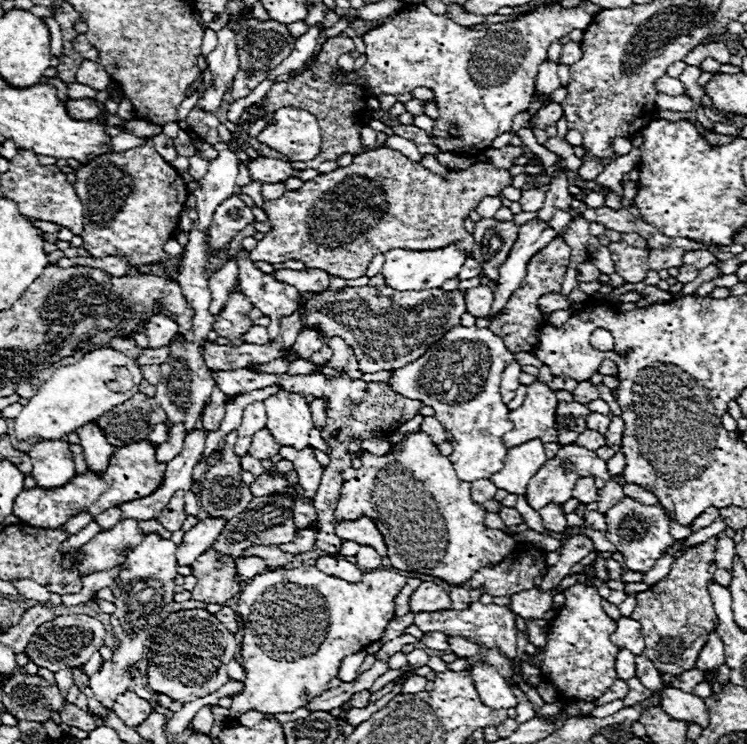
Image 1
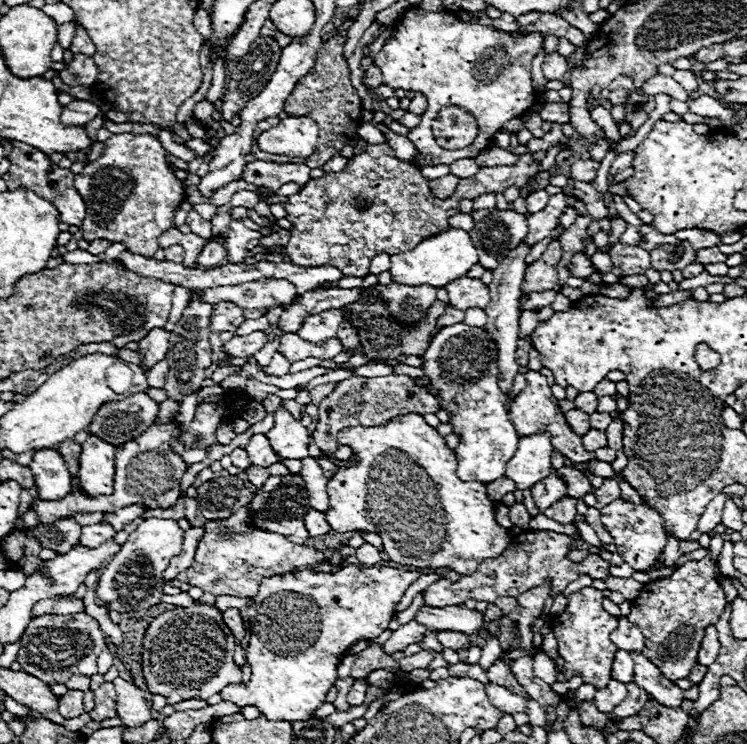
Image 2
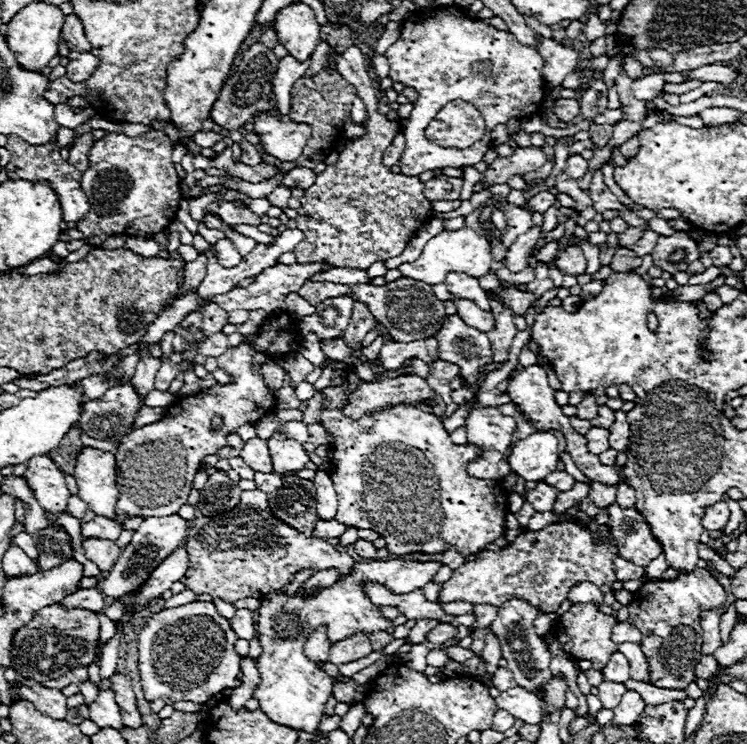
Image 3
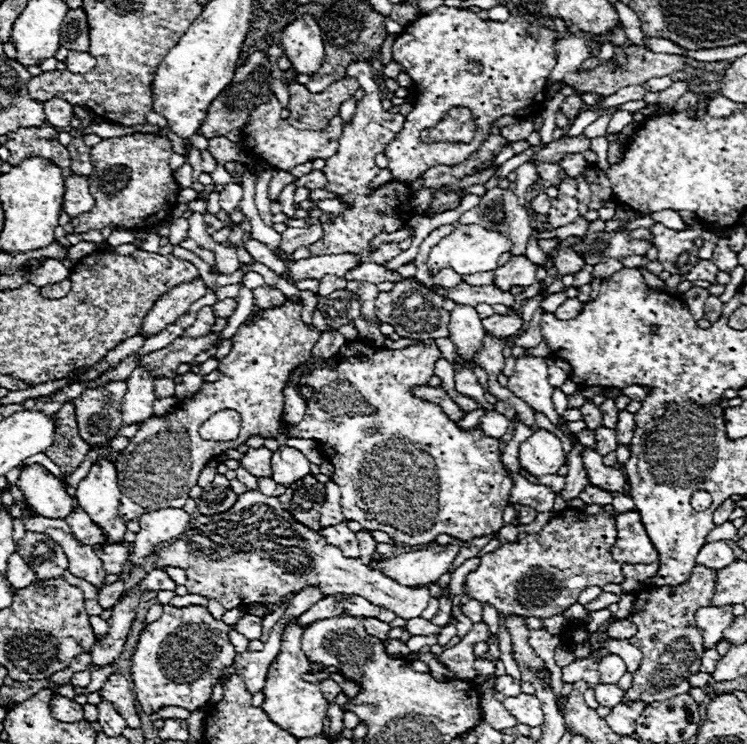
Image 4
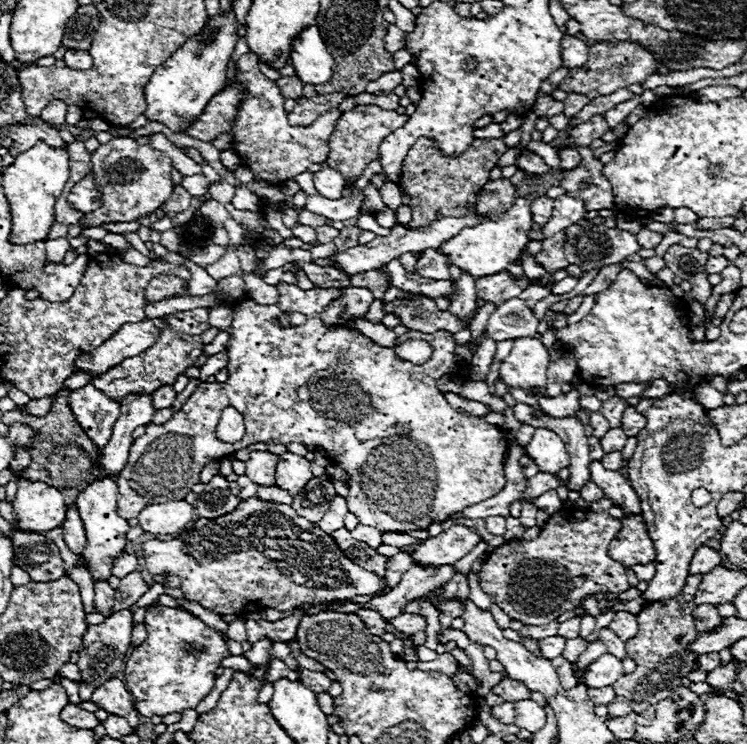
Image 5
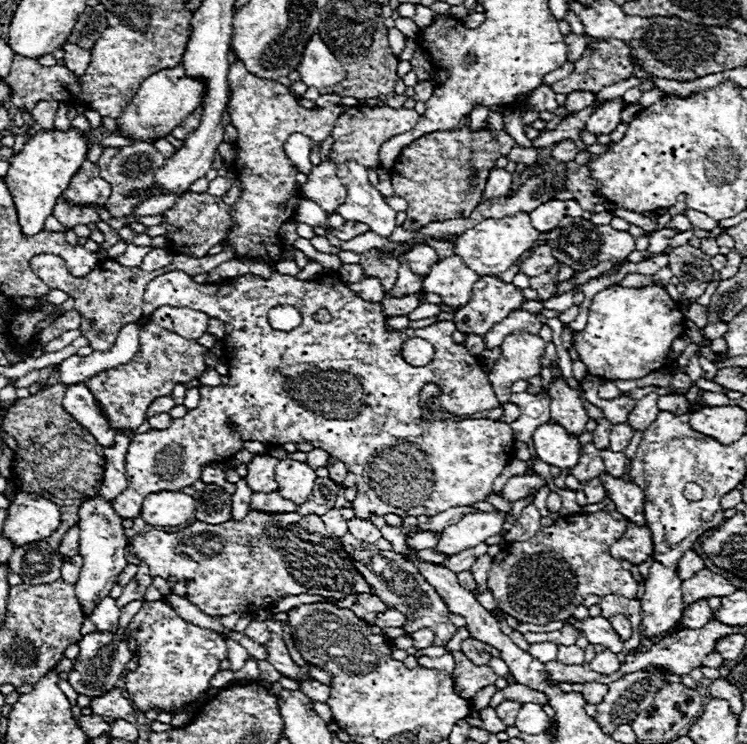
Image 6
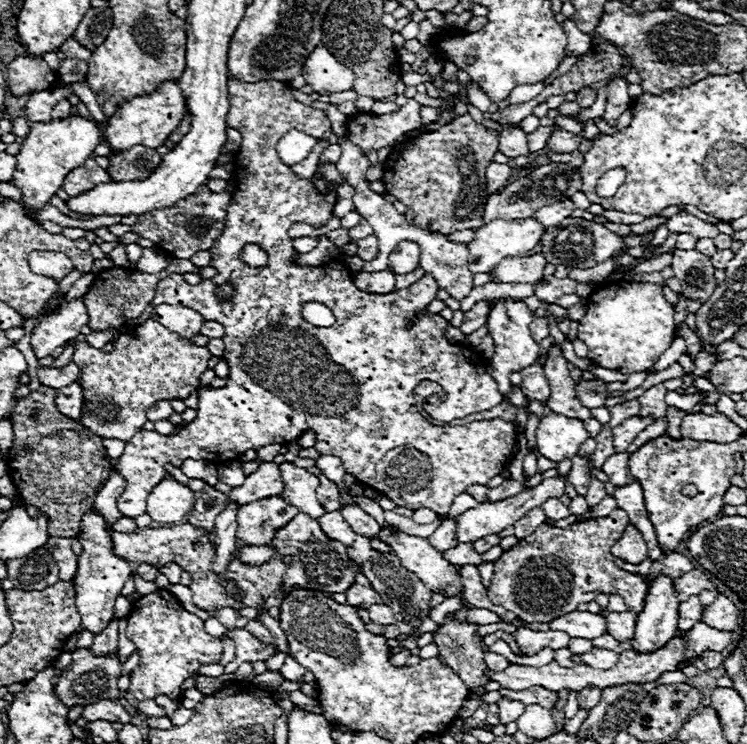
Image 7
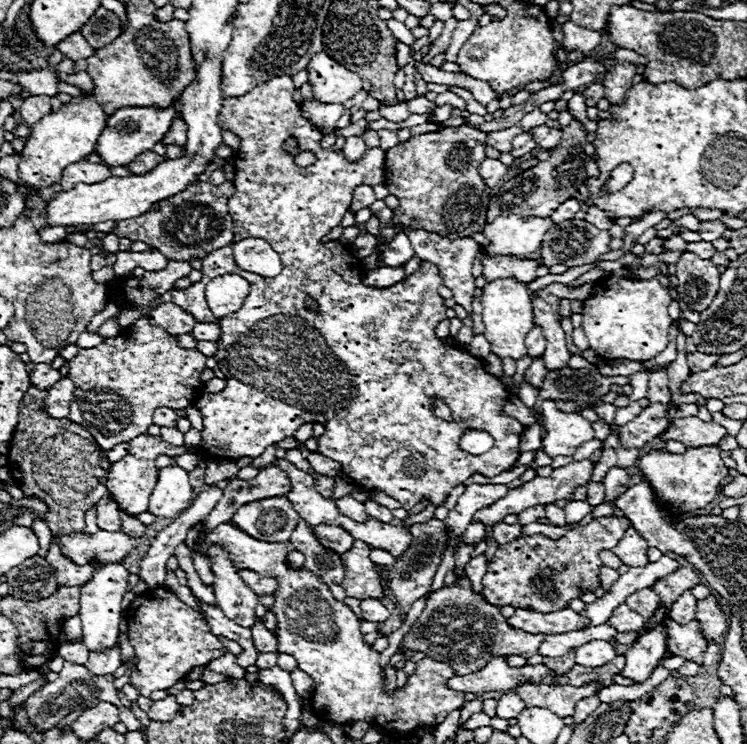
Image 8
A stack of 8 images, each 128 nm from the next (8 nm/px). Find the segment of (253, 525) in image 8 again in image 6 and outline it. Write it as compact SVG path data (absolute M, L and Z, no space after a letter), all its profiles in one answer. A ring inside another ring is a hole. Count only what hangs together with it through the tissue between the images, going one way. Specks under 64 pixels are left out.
M278 490L270 494L256 492L252 496L250 506L252 510L262 510L262 512L294 512L296 510L296 504L292 504L290 500L284 500Z

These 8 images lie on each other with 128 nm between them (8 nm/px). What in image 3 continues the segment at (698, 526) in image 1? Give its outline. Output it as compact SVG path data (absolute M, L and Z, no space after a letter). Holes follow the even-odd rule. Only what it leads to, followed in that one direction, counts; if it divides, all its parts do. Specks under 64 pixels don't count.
M724 500L708 506L704 512L704 530L720 530L728 522L728 516L730 516L730 510Z

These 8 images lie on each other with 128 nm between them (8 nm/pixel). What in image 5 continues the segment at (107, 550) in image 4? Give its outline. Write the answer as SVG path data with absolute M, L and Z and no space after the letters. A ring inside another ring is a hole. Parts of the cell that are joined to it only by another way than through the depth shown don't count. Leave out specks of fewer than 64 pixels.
M122 552L122 554L120 554L116 560L114 560L114 564L112 564L112 576L124 578L126 574L134 572L134 570L136 570L136 566L138 566L136 556L130 556L130 554Z

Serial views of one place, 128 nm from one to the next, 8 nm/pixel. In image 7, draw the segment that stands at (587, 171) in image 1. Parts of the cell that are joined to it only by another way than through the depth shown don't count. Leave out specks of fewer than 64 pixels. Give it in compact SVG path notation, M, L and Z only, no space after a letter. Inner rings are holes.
M556 130L550 138L548 138L548 148L556 154L568 154L568 152L574 152L578 146L580 146L582 138L572 134L572 132L566 132L566 130Z

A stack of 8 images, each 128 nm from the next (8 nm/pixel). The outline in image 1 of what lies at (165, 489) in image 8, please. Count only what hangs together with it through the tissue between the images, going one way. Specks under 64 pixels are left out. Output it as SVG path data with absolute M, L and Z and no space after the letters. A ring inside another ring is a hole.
M156 534L144 536L144 540L132 548L122 562L124 570L116 578L114 584L110 584L110 590L114 592L114 604L116 612L110 614L110 634L116 642L112 660L106 660L96 674L92 674L90 688L94 690L94 696L106 706L112 708L116 702L116 696L120 692L132 690L132 668L138 666L138 662L148 660L148 646L152 636L156 634L156 628L164 620L164 608L166 604L174 602L174 580L178 576L176 572L176 544L172 540L162 540Z

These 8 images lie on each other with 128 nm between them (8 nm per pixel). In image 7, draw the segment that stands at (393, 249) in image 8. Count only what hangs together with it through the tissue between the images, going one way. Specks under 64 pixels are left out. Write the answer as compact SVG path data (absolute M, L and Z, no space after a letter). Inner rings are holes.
M400 242L396 250L390 254L390 268L396 274L406 274L416 270L420 264L420 248L416 242Z

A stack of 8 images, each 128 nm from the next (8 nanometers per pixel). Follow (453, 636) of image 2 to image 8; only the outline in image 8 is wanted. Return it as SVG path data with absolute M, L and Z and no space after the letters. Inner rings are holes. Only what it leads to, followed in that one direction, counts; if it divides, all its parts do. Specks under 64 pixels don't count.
M366 598L360 602L360 608L362 608L362 618L368 620L368 622L384 622L388 620L390 616L390 610L384 608L384 604L380 604L380 600L374 600L374 598Z

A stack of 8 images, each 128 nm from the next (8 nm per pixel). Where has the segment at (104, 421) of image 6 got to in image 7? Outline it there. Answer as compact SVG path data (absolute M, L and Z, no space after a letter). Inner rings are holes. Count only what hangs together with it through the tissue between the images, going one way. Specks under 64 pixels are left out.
M70 384L68 388L58 390L56 408L58 408L58 412L64 412L64 416L68 416L72 420L80 420L82 402L84 402L84 396L82 396L80 384ZM102 440L104 448L110 458L120 458L124 452L124 442L122 440Z

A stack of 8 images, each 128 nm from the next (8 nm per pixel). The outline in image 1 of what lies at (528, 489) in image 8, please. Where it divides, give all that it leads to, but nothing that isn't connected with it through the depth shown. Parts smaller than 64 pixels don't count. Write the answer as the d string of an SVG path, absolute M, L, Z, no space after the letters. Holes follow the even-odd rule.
M300 566L292 570L268 570L254 576L236 596L236 612L244 624L244 640L240 650L240 664L246 672L244 690L234 698L230 716L238 718L248 710L262 714L294 712L306 700L328 690L332 678L338 676L340 662L354 652L364 650L368 644L382 638L388 622L394 618L394 598L404 586L406 578L388 570L372 570L360 582L346 582L336 576L320 572L316 566Z

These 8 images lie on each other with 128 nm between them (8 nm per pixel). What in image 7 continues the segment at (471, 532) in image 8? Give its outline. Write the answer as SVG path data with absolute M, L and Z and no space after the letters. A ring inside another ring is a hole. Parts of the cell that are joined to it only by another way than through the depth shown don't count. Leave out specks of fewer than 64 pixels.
M460 544L448 552L442 552L444 560L448 560L450 564L456 564L456 566L464 566L464 564L474 564L474 566L480 566L484 560L480 558L480 554L476 554L472 550L472 544Z

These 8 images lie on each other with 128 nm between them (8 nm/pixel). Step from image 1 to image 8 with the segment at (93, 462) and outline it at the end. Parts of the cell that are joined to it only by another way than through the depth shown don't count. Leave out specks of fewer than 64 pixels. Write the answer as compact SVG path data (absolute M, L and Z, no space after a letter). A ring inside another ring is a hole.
M92 562L94 574L88 584L80 586L80 620L82 620L82 642L88 650L104 650L106 646L116 644L118 624L122 612L122 596L128 588L130 572L122 564L102 564Z

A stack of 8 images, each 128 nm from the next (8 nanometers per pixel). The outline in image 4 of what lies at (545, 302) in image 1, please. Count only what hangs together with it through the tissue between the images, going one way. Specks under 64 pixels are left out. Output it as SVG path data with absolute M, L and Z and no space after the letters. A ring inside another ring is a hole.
M460 284L456 288L438 288L434 290L440 296L446 296L450 300L454 300L456 304L468 304L468 306L478 306L478 304L504 304L508 308L516 306L516 296L510 292L500 292L500 288L496 286L468 286L468 284Z

